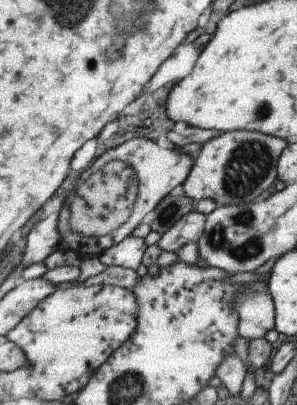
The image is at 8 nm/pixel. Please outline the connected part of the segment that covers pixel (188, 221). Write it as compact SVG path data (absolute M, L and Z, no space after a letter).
M198 211L185 214L157 243L162 251L176 252L186 244L197 243L205 231L206 216Z

